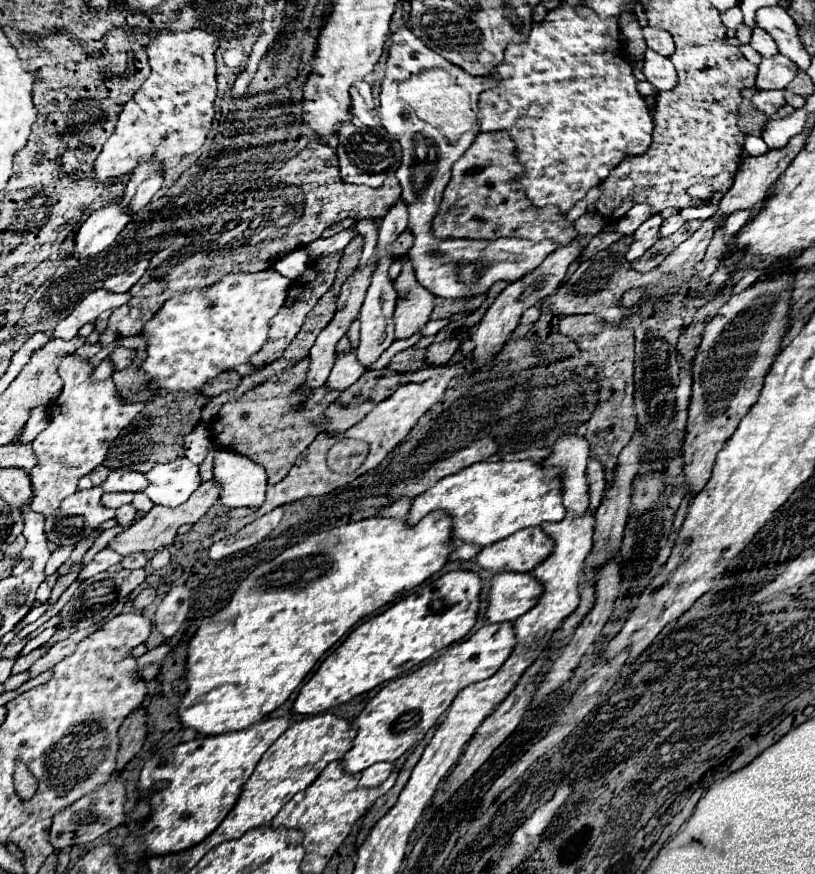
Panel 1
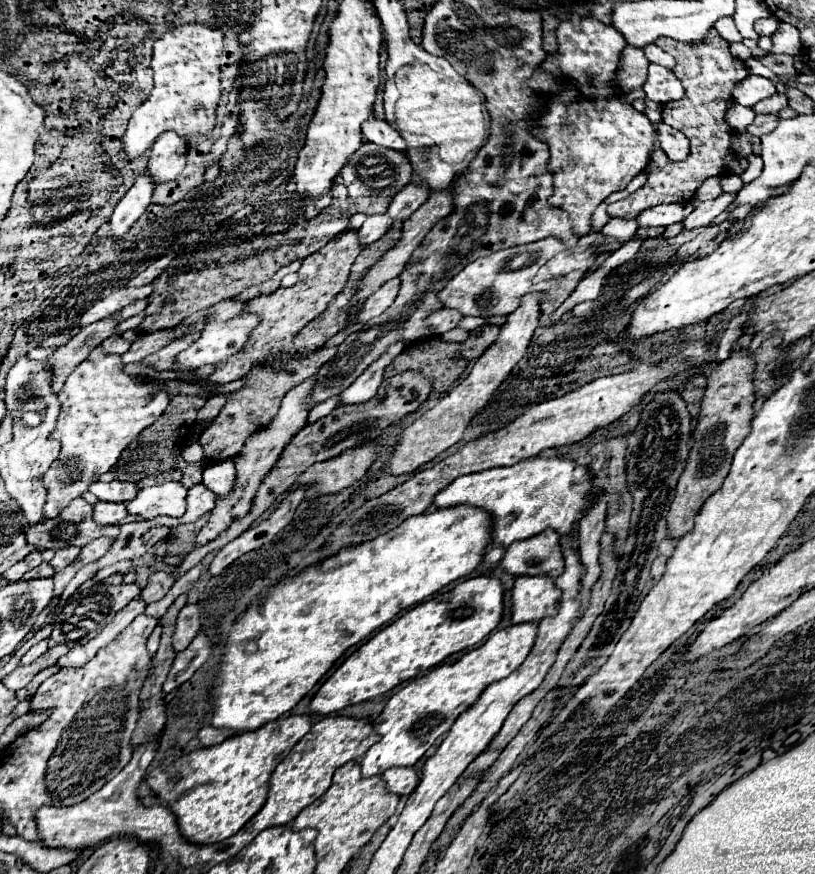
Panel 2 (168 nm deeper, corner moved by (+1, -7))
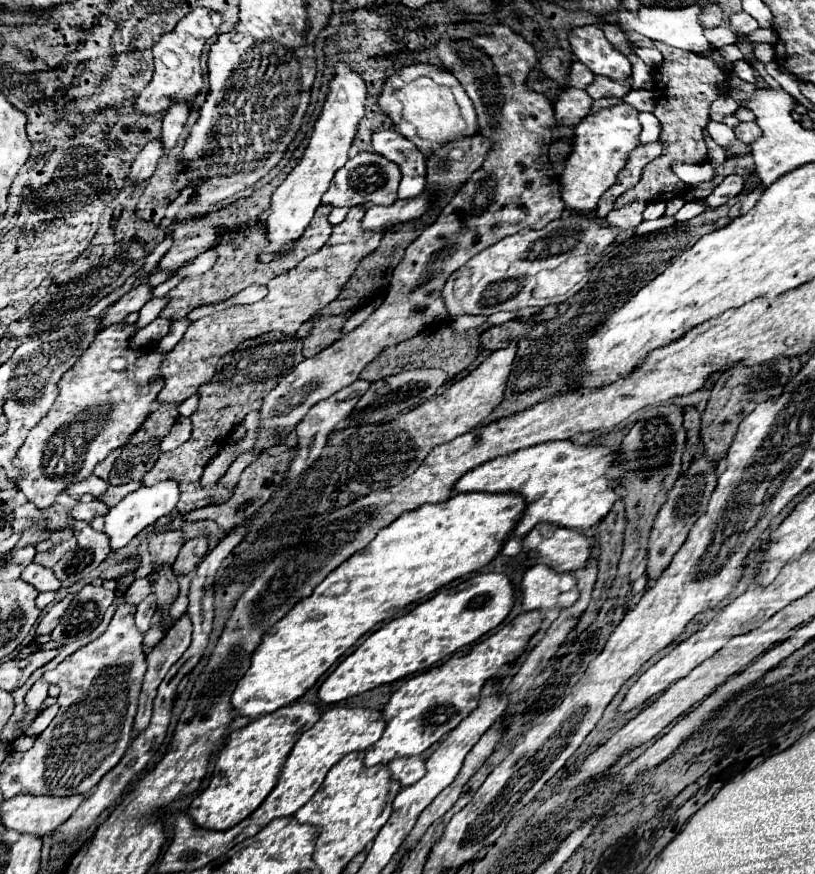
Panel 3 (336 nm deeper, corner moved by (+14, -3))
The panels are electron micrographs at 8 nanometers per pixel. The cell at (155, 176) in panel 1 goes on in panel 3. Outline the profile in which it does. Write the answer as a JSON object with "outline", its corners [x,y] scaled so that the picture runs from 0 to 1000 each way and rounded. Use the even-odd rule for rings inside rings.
{"outline":[[[225,117],[225,119],[210,121],[210,124],[202,128],[200,146],[198,146],[198,162],[200,162],[202,172],[215,169],[217,158],[222,156],[225,144],[227,144],[227,140],[229,140],[229,135],[232,135],[232,126],[234,126],[234,119],[232,119],[232,117]]]}

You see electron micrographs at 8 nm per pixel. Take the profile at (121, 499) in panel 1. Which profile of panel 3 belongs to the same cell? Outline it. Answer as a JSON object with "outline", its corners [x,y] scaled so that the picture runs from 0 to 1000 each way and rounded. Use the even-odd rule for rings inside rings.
{"outline":[[[112,572],[112,574],[94,574],[85,590],[92,593],[92,595],[104,595],[104,597],[112,597],[117,590],[129,590],[131,588],[131,579],[121,572]]]}

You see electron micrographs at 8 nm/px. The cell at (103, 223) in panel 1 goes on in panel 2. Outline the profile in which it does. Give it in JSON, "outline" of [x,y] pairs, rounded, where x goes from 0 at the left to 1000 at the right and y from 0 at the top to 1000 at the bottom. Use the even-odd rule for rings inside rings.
{"outline":[[[172,201],[164,213],[155,220],[155,224],[145,231],[145,236],[140,238],[133,259],[135,259],[135,272],[145,275],[150,272],[160,259],[179,243],[182,233],[184,233],[184,224],[187,224],[189,211],[182,201]]]}

